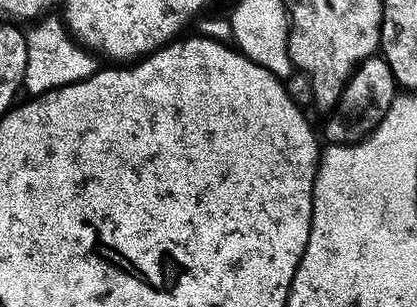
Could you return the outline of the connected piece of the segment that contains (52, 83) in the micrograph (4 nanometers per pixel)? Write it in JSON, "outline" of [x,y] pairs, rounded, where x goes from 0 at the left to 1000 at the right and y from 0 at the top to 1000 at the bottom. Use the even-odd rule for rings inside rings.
{"outline":[[[101,59],[67,98],[60,121],[65,147],[65,225],[60,228],[58,293],[72,313],[101,309],[144,283],[199,264],[237,228],[235,182],[216,156],[197,147],[170,111],[163,85],[144,59]]]}

